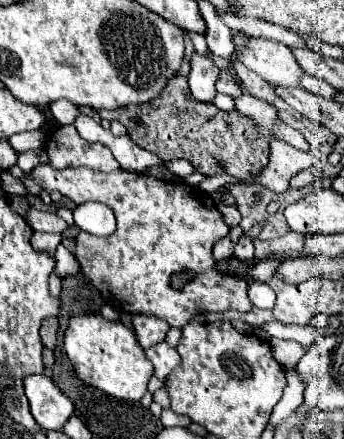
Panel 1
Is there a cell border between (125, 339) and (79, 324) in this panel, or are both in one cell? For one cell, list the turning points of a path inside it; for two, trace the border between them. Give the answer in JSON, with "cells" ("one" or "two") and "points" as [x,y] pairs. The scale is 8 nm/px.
{"cells":"one","points":[[117,329],[108,337]]}

